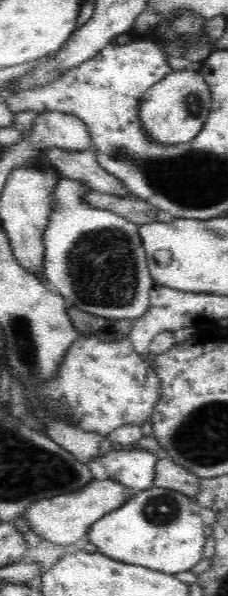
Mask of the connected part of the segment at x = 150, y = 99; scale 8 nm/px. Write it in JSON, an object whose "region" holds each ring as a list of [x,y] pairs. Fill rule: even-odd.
{"region":[[[198,68],[171,71],[141,95],[139,118],[149,139],[161,145],[186,143],[197,136],[208,117],[212,95]]]}

